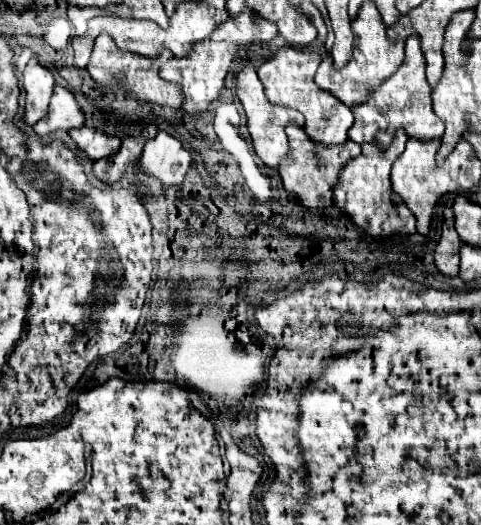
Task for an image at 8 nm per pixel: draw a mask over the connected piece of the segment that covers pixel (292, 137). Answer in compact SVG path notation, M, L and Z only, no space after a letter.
M295 123L287 125L287 137L289 137L291 151L289 151L287 159L283 159L279 165L279 175L281 175L285 191L293 193L297 197L297 203L305 209L331 207L333 205L333 191L335 191L335 185L339 183L339 171L349 159L359 157L361 145L347 141L345 145L319 147L305 135L303 127L299 127Z

